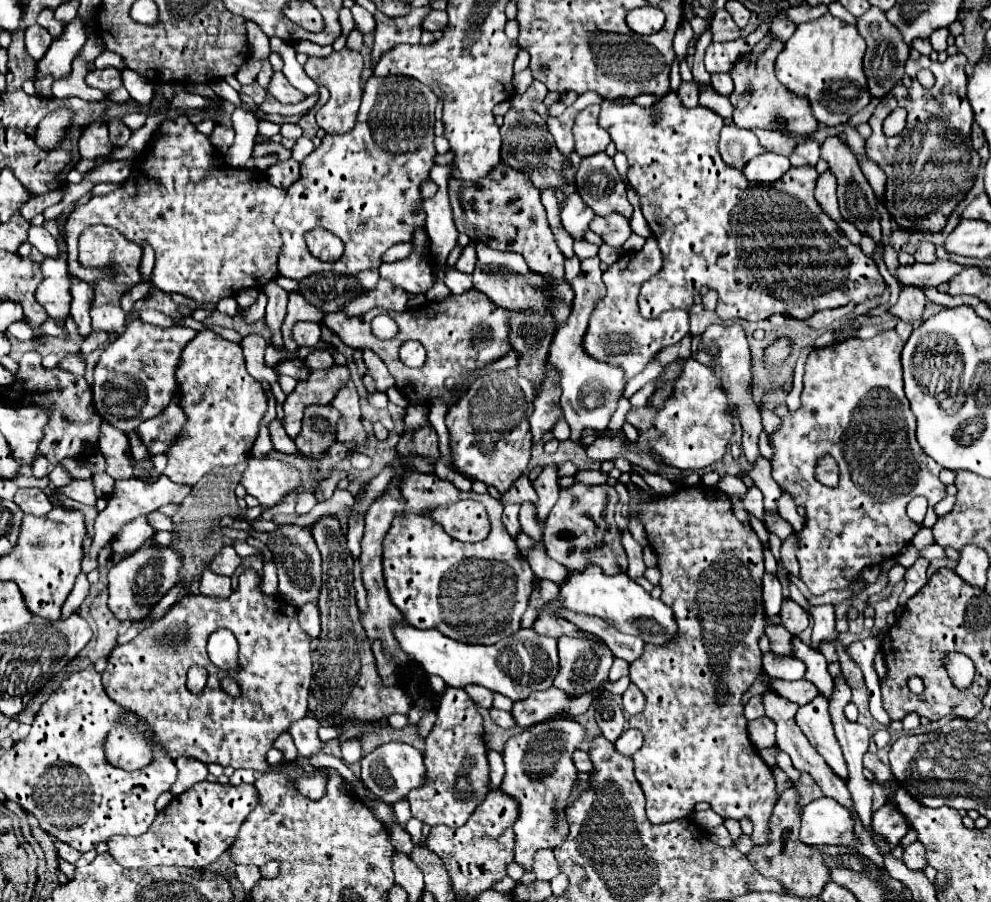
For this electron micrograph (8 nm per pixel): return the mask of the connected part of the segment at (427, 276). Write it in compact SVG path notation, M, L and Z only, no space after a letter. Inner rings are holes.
M419 229L419 233L415 233L413 245L415 245L415 249L407 259L383 263L379 267L379 275L381 275L381 279L391 281L393 285L405 289L407 293L419 295L419 293L425 293L427 289L431 289L435 283L431 259L429 259L429 237L423 229Z

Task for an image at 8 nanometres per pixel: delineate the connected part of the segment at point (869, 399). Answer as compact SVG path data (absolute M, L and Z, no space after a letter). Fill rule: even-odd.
M889 329L867 341L851 337L829 347L815 347L805 361L801 407L781 417L781 429L769 437L773 447L773 479L783 491L795 497L797 505L807 509L807 523L799 533L801 547L797 559L801 565L801 581L813 595L821 595L829 589L843 589L861 573L863 567L879 565L889 557L897 557L921 527L905 513L907 503L915 495L925 495L929 499L923 525L933 527L937 521L933 507L943 499L945 485L939 481L941 467L915 439L915 415L911 415L901 379L903 345L905 341L897 331ZM793 441L801 453L801 463L793 463ZM823 455L831 455L839 465L837 487L825 487L815 477L817 461Z

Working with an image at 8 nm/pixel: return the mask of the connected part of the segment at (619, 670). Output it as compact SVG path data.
M615 657L615 659L613 659L611 673L609 673L609 681L611 681L611 683L615 683L617 679L621 679L621 677L627 677L627 671L629 671L629 663L627 663L625 659L619 659L619 657Z

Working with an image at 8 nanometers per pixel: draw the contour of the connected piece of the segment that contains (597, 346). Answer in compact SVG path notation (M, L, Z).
M649 235L645 245L637 253L621 255L605 273L603 281L607 285L607 295L601 299L589 319L589 329L583 339L583 347L587 353L599 361L607 361L611 365L621 365L625 369L627 381L643 371L643 367L651 361L655 353L661 349L675 345L677 341L689 333L689 313L681 309L673 309L661 314L657 319L649 321L639 315L639 289L651 277L657 275L663 267L663 253L659 251L657 239Z

